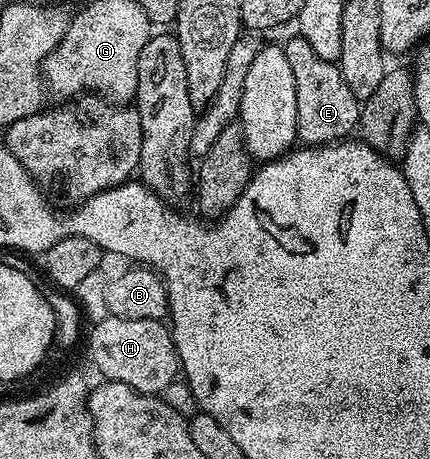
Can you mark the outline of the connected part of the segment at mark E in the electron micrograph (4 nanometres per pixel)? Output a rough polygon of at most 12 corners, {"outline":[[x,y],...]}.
{"outline":[[306,40],[283,43],[305,147],[343,142],[361,99]]}

